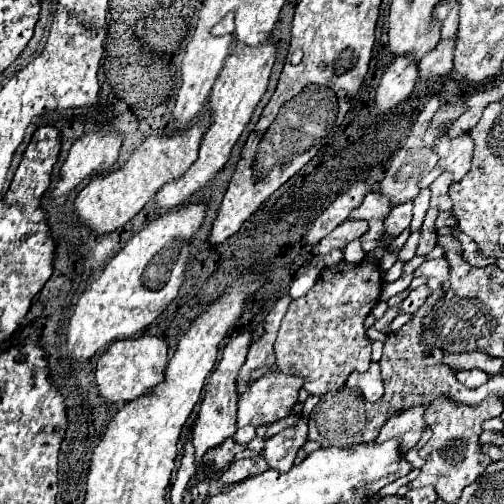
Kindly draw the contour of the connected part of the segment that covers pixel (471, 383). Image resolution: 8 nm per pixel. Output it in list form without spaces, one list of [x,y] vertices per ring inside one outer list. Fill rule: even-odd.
[[[460,370],[456,372],[456,378],[466,386],[466,388],[478,388],[482,386],[490,376],[484,370]]]

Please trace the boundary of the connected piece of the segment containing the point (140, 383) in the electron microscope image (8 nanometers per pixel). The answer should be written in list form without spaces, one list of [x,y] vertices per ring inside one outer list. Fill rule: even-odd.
[[[140,336],[112,342],[110,348],[100,356],[96,366],[98,392],[106,402],[130,402],[152,386],[164,382],[164,370],[168,362],[168,346],[158,336]]]

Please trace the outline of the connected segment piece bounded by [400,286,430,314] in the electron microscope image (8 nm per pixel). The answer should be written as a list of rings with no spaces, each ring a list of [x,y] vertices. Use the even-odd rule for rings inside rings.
[[[420,286],[420,288],[412,290],[412,292],[408,294],[408,298],[402,300],[400,310],[402,310],[404,314],[414,314],[414,312],[424,304],[424,300],[428,298],[428,294],[430,294],[430,290],[428,290],[426,286]]]

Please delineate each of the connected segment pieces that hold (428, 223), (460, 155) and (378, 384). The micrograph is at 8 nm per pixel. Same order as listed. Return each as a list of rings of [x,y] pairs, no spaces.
[[[430,208],[426,212],[426,218],[424,218],[424,224],[422,224],[422,230],[420,230],[420,244],[416,248],[416,256],[426,256],[428,252],[432,252],[434,248],[434,220],[436,220],[438,212],[434,212],[434,208]]]
[[[444,132],[436,138],[436,152],[438,152],[438,166],[454,174],[454,182],[462,180],[462,176],[470,170],[474,142],[470,136],[458,136],[454,140],[446,138]]]
[[[374,362],[366,372],[352,372],[346,382],[348,388],[360,388],[364,398],[370,402],[376,402],[384,394],[380,366]]]

